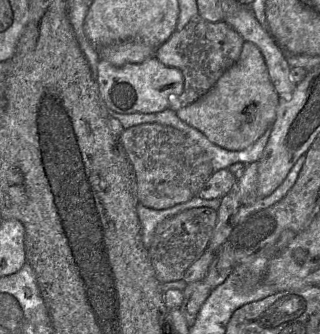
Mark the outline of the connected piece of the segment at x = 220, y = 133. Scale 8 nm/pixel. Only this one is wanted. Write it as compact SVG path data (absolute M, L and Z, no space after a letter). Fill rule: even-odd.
M245 41L239 59L200 99L176 111L177 116L202 132L212 143L231 151L253 145L275 121L281 97L275 90L257 46Z

